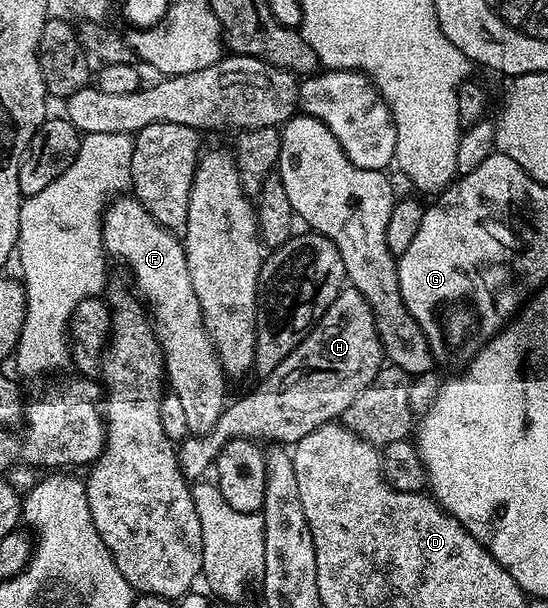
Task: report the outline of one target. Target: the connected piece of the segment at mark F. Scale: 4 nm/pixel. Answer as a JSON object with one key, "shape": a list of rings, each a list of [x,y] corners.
{"shape":[[[132,194],[117,196],[104,209],[100,230],[105,253],[109,257],[117,256],[128,267],[140,291],[139,299],[150,309],[152,329],[156,332],[156,341],[160,343],[160,352],[164,356],[166,384],[182,402],[189,433],[193,436],[206,434],[218,422],[229,396],[228,388],[224,385],[224,371],[202,322],[198,296],[190,283],[183,243],[158,223]]]}

